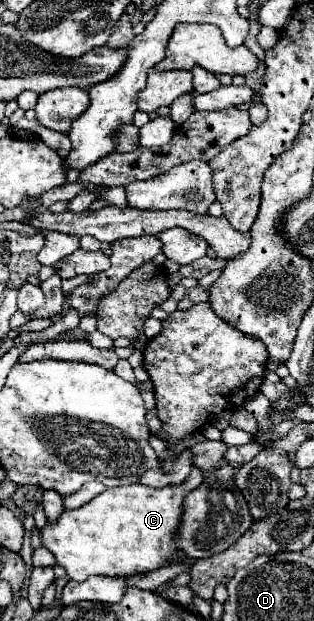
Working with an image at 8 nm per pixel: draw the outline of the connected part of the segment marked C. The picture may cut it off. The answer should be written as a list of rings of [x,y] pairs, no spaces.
[[[192,465],[188,479],[180,485],[168,485],[164,489],[154,489],[146,485],[128,485],[128,487],[110,487],[104,493],[96,495],[92,501],[78,509],[64,509],[62,515],[54,523],[46,523],[40,531],[42,547],[46,547],[54,557],[56,563],[66,569],[68,577],[74,581],[84,581],[90,575],[134,575],[146,573],[162,567],[166,561],[180,561],[184,555],[174,545],[174,531],[180,523],[182,513],[182,499],[202,483],[202,469]]]

